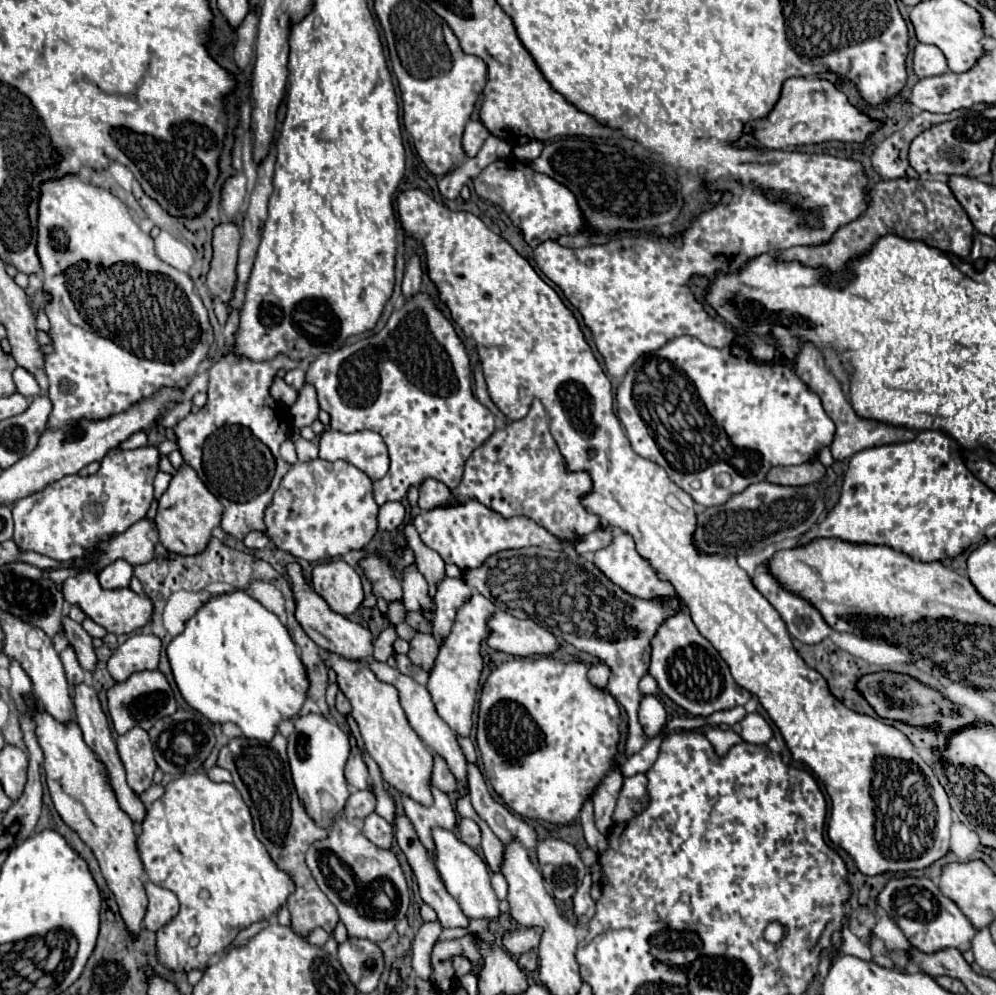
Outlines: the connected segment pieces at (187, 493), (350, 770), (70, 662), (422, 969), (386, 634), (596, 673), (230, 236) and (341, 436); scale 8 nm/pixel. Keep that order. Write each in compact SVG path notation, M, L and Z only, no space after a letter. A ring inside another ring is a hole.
M190 465L180 467L172 475L166 493L158 501L158 513L154 523L160 533L160 543L174 553L186 553L186 555L200 553L206 547L212 529L220 525L222 511L224 511L222 503L206 489L206 485L200 481L194 469Z
M358 749L352 751L348 763L346 763L346 781L348 785L356 787L356 789L368 789L368 769L366 763L362 761L362 753Z
M70 645L60 653L60 659L62 659L64 671L66 671L68 685L70 685L70 689L72 689L76 683L80 683L80 681L84 679L84 671L82 671L82 667L80 667L80 663L78 663L78 657L76 657L76 653L74 653L74 649L72 649Z
M424 921L412 941L412 969L420 979L430 977L430 953L442 931L438 921Z
M388 625L380 635L378 639L374 641L374 659L380 661L380 663L386 663L392 655L394 655L394 647L392 643L396 641L396 627L394 625Z
M600 663L598 667L590 667L590 669L588 669L588 679L590 679L590 683L592 683L594 687L598 687L598 689L604 689L604 687L606 687L608 677L610 677L610 669L608 669L604 663Z
M222 223L214 229L214 257L208 273L208 289L214 297L220 297L224 303L230 303L236 289L236 265L238 265L238 247L242 233L232 223Z
M326 429L322 433L322 437L320 437L320 459L324 459L324 461L342 459L346 463L352 463L354 467L364 471L372 481L382 479L388 473L388 467L390 467L388 449L386 449L382 437L378 433L374 433L374 431L358 431L358 433L346 435L346 433Z

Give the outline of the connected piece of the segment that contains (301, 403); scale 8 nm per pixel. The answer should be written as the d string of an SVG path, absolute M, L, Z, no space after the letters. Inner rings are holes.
M304 385L300 389L300 395L296 399L296 403L290 407L292 413L292 421L296 427L308 427L318 419L318 401L316 401L316 393L312 385Z

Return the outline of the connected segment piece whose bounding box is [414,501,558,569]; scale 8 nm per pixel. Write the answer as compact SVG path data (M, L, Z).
M464 501L454 507L438 507L432 511L422 511L414 519L414 527L420 533L424 545L434 549L444 563L454 563L460 569L478 569L486 563L488 557L506 549L522 549L522 547L546 547L558 543L558 539L534 521L526 521L526 517L504 519L498 517L492 509L478 505L478 501Z

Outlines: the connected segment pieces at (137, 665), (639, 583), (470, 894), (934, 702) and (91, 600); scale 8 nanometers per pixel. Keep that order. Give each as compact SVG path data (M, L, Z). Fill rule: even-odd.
M152 633L134 635L124 641L108 661L108 671L114 681L122 683L132 673L156 671L160 659L160 639Z
M624 531L618 533L618 535L614 535L614 539L612 539L610 545L598 549L598 551L594 553L592 563L594 563L612 583L616 583L620 589L624 589L626 593L630 593L630 595L634 595L634 597L656 599L656 597L662 597L662 595L664 595L664 597L674 597L674 595L676 595L674 587L672 587L668 581L664 581L664 579L658 577L656 569L636 551L634 539L632 539L628 533L624 533Z
M434 827L432 839L434 839L434 849L436 849L436 869L442 877L448 893L458 901L458 905L462 907L466 917L468 919L482 919L482 917L498 919L498 915L500 915L498 899L490 885L490 869L482 861L482 857L472 847L468 847L454 831Z
M888 671L864 675L858 681L858 689L862 691L862 695L866 697L866 701L876 709L876 713L880 717L898 719L898 721L904 721L908 725L930 725L930 723L938 723L942 735L954 731L954 729L960 729L962 725L980 721L968 707L960 707L960 705L950 703L938 691L934 691L934 689L918 683L916 679L912 679L908 675L898 675L898 673L888 673Z
M82 571L74 577L68 577L62 585L62 593L70 605L78 605L86 617L102 625L108 633L132 633L134 629L144 627L152 617L152 601L146 595L136 595L132 589L102 589L98 575L92 571Z

